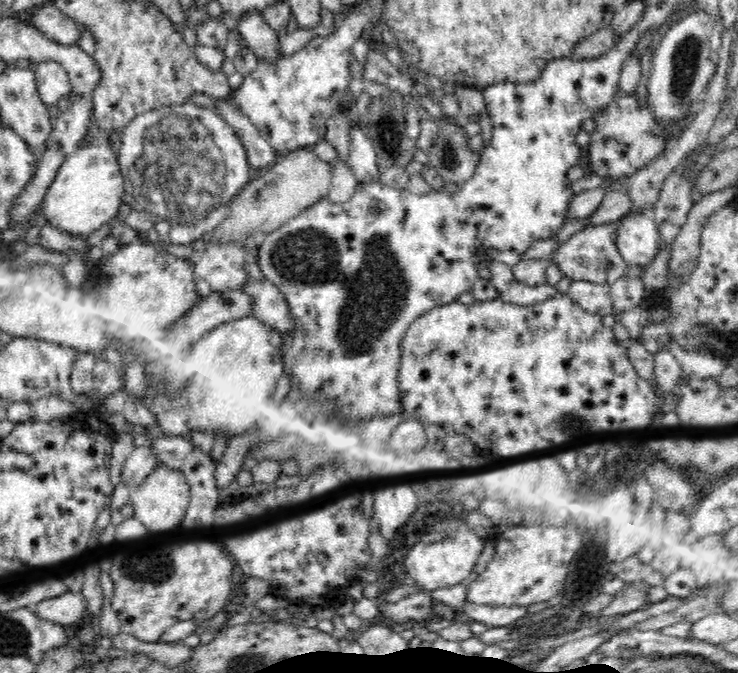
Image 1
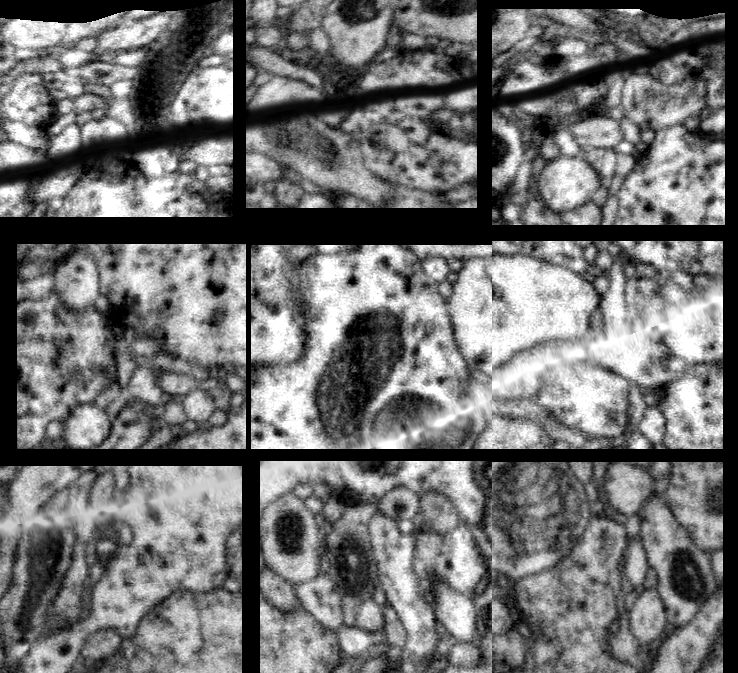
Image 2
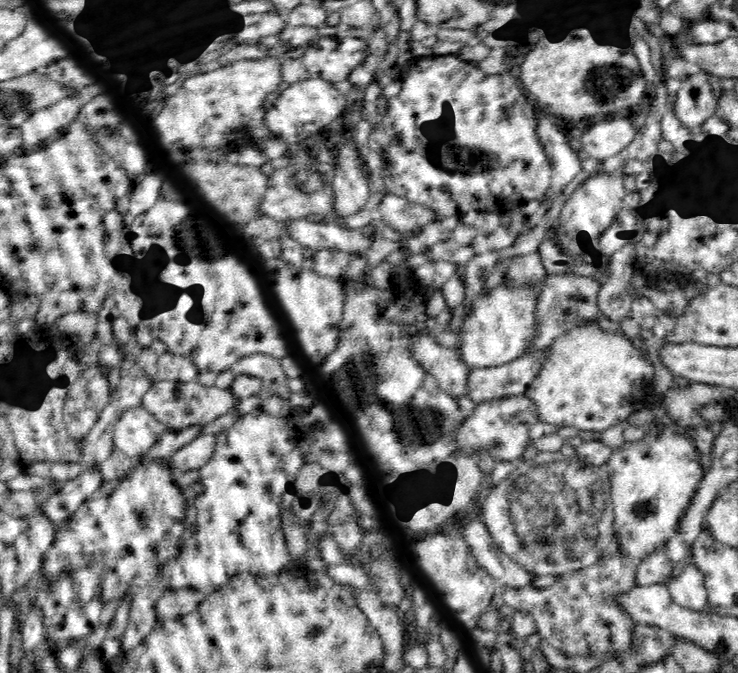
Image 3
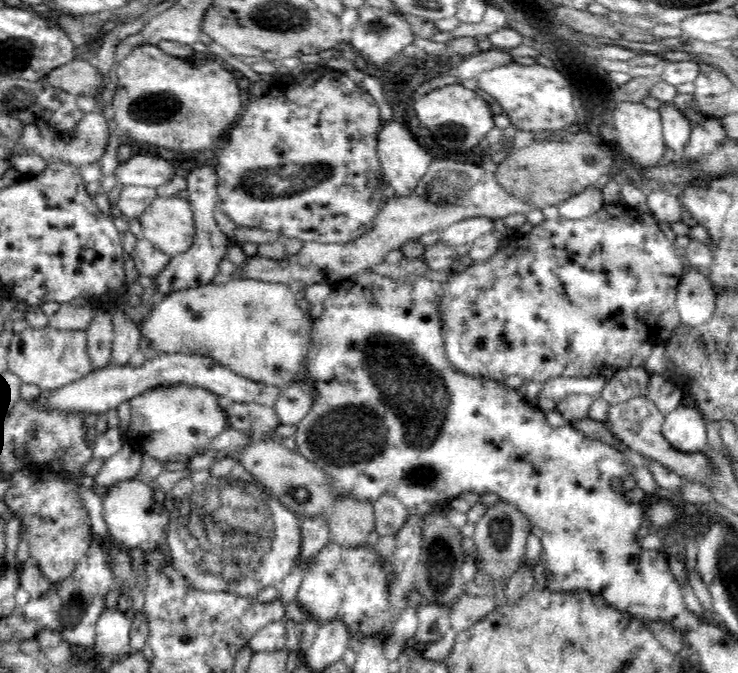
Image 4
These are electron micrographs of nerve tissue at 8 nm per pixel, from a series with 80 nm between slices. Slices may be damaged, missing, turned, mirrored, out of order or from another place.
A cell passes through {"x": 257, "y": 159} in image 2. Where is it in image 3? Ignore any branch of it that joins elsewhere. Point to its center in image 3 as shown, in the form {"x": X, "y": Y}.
{"x": 325, "y": 235}

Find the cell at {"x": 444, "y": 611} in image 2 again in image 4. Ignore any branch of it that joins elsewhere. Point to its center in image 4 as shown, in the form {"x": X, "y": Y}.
{"x": 332, "y": 637}

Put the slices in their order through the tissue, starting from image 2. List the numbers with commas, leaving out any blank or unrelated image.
2, 4, 1, 3

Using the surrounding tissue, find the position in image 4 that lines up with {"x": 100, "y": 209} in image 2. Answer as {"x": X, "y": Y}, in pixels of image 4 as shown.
{"x": 639, "y": 244}

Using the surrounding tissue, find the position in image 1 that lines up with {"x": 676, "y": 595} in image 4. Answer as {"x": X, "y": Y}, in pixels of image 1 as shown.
{"x": 622, "y": 75}

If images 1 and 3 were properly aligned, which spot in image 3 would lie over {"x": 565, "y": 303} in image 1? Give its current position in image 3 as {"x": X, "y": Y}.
{"x": 204, "y": 355}

